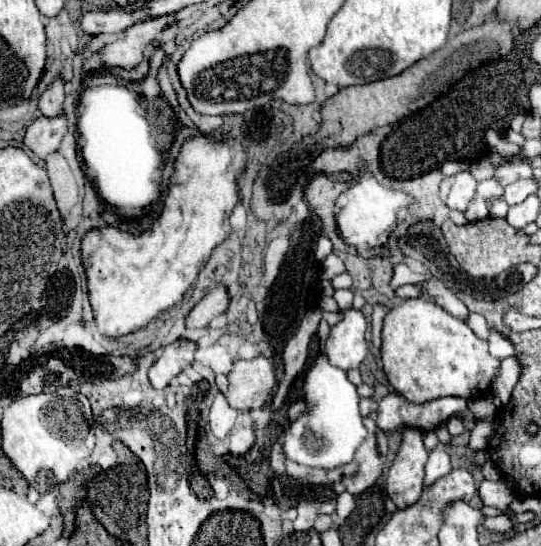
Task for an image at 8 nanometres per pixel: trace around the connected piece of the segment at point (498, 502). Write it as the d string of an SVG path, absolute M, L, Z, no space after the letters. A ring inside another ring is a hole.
M484 480L478 488L480 496L482 496L482 502L484 506L492 506L492 508L498 508L502 512L506 512L510 508L510 502L514 500L514 494L512 490L506 486L506 482L498 480L498 482L490 482L490 480Z

